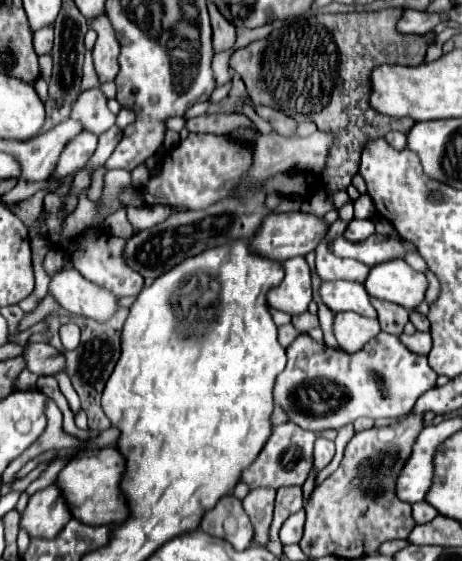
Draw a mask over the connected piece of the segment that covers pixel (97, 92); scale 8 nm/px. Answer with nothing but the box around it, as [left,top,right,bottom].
[71,88,115,136]

